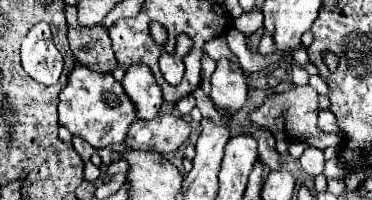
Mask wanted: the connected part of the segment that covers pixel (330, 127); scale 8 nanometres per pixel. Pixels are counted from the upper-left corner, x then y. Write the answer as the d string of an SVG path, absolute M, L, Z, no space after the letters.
M324 110L324 114L320 114L320 122L318 122L318 126L320 126L320 130L322 130L322 132L342 134L342 132L338 130L338 126L336 126L336 118L332 116L332 112L330 112L330 110Z

